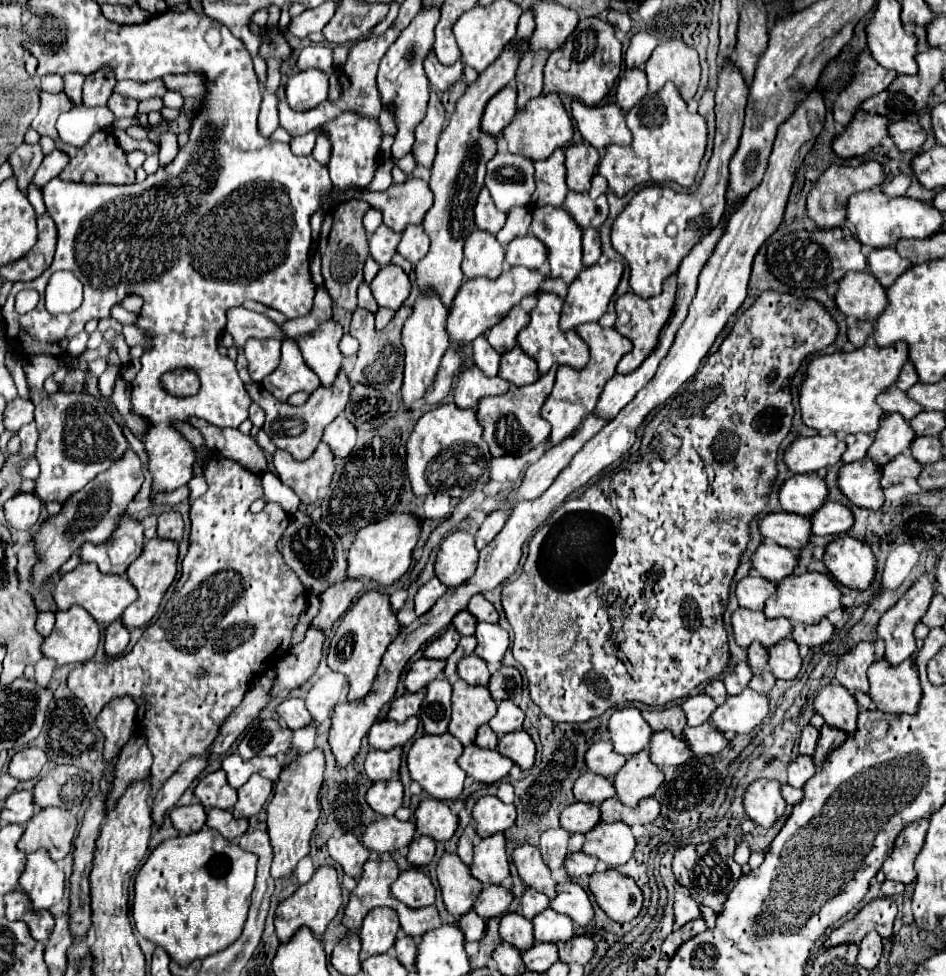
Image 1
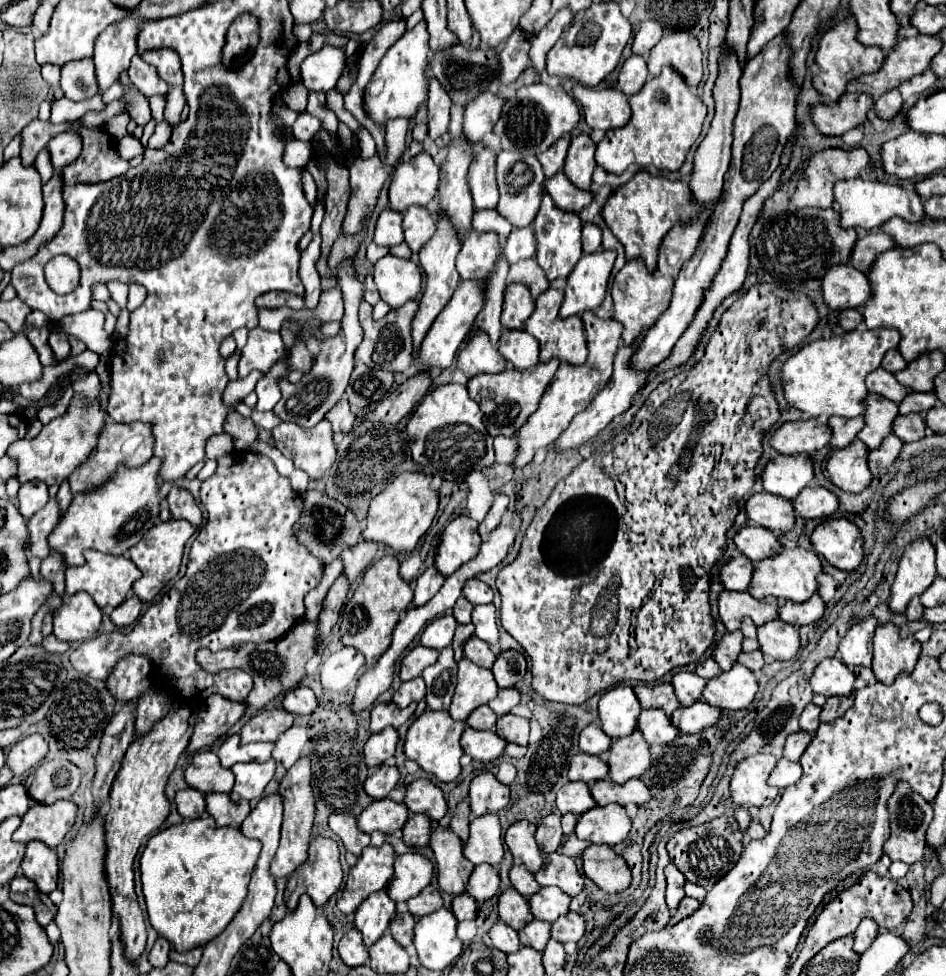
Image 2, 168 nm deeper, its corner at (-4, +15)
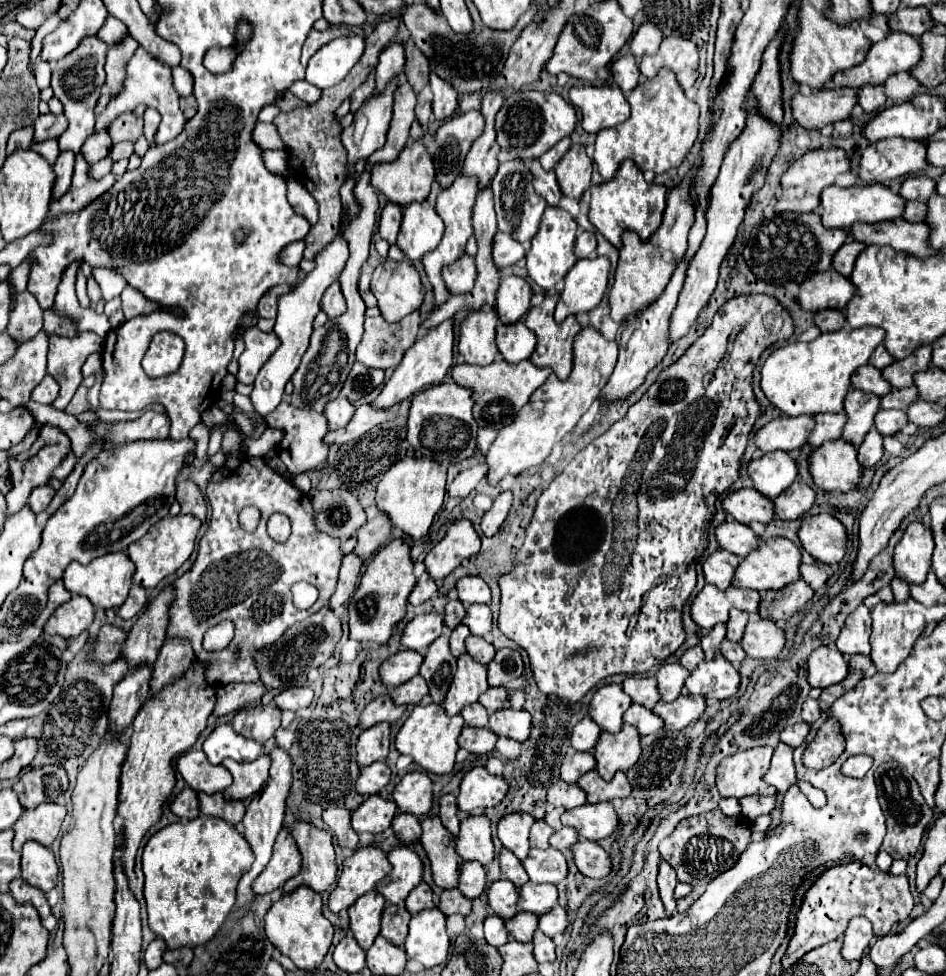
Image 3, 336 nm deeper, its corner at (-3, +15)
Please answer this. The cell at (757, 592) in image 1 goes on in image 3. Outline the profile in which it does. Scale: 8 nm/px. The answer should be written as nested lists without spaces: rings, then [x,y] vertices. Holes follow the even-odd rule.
[[[725,549],[715,551],[703,563],[705,581],[717,589],[727,589],[731,585],[731,575],[735,575],[735,565],[739,565],[739,557]]]

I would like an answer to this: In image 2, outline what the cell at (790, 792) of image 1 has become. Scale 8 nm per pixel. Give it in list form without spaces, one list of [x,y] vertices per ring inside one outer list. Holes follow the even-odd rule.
[[[786,757],[778,759],[776,767],[772,769],[770,777],[768,777],[768,785],[772,783],[772,787],[778,787],[778,789],[784,789],[792,783],[796,783],[802,775],[802,769],[800,769],[800,763],[792,763],[788,761]]]

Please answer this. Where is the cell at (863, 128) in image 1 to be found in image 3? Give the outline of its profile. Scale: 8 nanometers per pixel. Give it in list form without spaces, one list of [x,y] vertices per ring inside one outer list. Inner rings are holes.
[[[823,89],[813,95],[795,95],[793,97],[793,117],[805,129],[823,129],[851,117],[853,107],[857,105],[857,91],[843,89]]]

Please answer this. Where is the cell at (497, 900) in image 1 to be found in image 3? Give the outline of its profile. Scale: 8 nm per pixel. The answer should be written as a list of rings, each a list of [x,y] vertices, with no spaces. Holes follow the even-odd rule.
[[[465,861],[459,877],[459,891],[469,897],[477,899],[487,887],[487,869],[475,861]]]

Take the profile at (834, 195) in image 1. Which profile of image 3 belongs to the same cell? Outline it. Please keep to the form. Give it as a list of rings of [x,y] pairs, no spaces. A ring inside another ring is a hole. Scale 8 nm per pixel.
[[[815,149],[805,153],[801,159],[797,159],[781,177],[781,197],[775,203],[775,211],[799,211],[799,213],[807,213],[807,211],[815,211],[819,207],[819,197],[821,197],[821,189],[829,187],[837,175],[849,171],[849,157],[843,149]]]

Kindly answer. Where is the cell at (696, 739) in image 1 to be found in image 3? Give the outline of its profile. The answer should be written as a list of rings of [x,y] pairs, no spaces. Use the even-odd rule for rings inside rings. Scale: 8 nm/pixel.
[[[681,695],[673,703],[659,701],[653,707],[653,713],[665,721],[665,727],[669,731],[681,731],[703,717],[705,699],[699,695]]]

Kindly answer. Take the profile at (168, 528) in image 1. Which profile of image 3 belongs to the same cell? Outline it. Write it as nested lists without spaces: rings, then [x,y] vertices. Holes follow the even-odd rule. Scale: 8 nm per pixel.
[[[187,479],[177,483],[177,501],[181,503],[181,513],[191,513],[201,521],[205,521],[205,513],[207,513],[205,499],[193,481]]]

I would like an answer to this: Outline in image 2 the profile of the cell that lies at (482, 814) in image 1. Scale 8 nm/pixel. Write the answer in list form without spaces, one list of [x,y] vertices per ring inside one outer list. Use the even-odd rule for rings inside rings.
[[[480,773],[470,783],[470,809],[474,817],[498,813],[510,801],[510,789],[500,783],[492,773]]]

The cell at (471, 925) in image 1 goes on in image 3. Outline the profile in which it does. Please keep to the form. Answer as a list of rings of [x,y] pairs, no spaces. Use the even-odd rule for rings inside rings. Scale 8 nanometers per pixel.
[[[447,889],[441,893],[441,905],[439,909],[445,915],[469,915],[471,913],[471,901],[467,897],[463,897],[463,893],[459,893],[459,889]]]

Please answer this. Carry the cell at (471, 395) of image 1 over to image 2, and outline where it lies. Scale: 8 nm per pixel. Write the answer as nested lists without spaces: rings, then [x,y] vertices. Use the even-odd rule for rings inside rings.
[[[476,333],[470,337],[466,347],[458,355],[456,367],[466,373],[466,377],[474,377],[478,373],[500,373],[506,369],[506,359],[500,351],[490,343],[486,333]]]

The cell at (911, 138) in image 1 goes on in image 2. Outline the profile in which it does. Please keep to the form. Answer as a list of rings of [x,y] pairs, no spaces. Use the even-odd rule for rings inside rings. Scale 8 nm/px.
[[[892,89],[888,93],[882,93],[880,97],[874,99],[874,113],[880,117],[880,119],[892,119],[898,115],[902,107],[902,97],[900,97],[900,91],[898,89]]]

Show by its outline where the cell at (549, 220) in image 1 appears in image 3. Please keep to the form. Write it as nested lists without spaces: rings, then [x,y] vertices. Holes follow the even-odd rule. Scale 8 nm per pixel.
[[[547,207],[543,217],[541,217],[541,225],[539,225],[539,233],[535,233],[535,241],[531,241],[531,249],[527,251],[527,271],[529,277],[541,285],[545,291],[549,291],[559,279],[563,279],[567,275],[567,271],[573,267],[575,253],[573,253],[573,245],[575,245],[575,231],[577,231],[577,223],[575,219],[559,209],[559,207]]]

